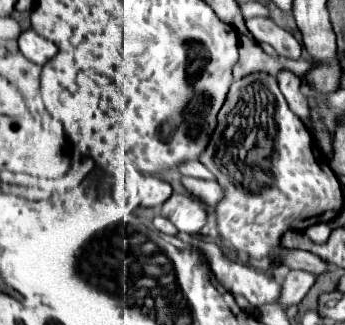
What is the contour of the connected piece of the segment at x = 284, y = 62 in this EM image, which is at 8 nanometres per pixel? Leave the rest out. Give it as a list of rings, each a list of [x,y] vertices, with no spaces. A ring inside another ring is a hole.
[[[243,45],[241,47],[241,55],[239,55],[239,65],[235,69],[235,79],[245,77],[247,73],[253,71],[269,71],[269,73],[277,73],[281,69],[289,69],[299,77],[305,77],[305,71],[311,67],[311,61],[303,61],[303,59],[283,59],[283,57],[271,57],[267,55],[261,47],[255,45]]]

